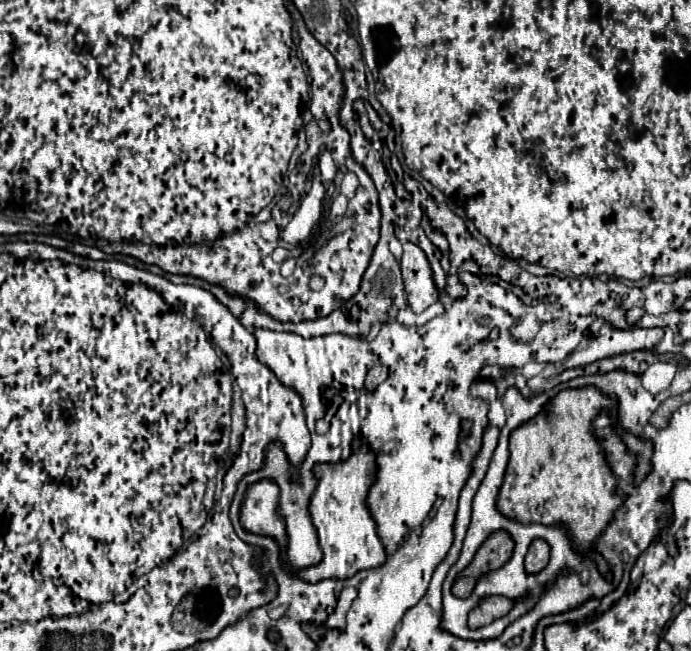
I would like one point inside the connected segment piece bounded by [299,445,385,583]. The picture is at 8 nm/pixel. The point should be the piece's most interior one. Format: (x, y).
(350, 543)

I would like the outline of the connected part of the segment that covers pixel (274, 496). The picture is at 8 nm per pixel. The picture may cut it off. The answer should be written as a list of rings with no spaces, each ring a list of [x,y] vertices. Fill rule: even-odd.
[[[271,481],[255,483],[247,489],[247,497],[241,507],[241,525],[251,533],[271,535],[281,547],[285,547],[285,523],[277,515],[279,487]]]

